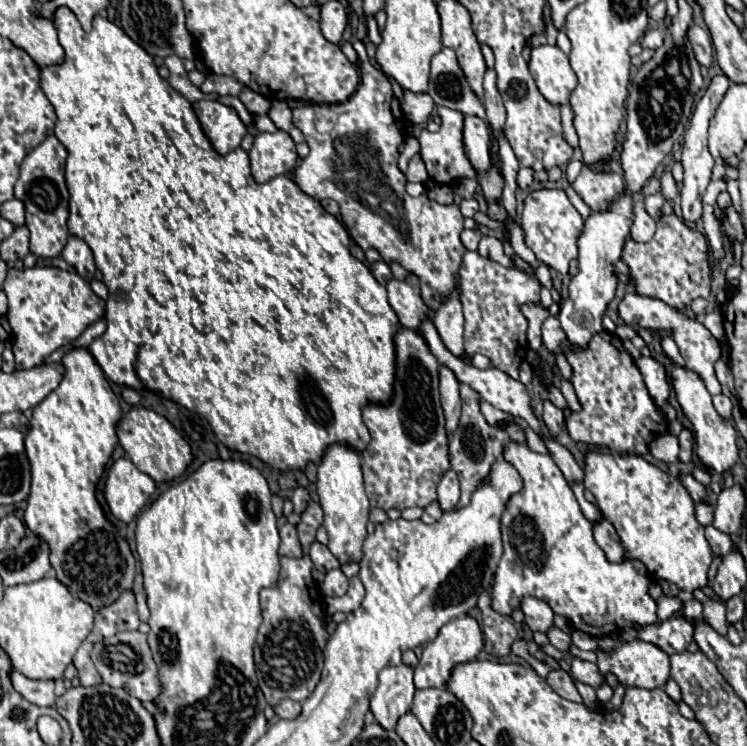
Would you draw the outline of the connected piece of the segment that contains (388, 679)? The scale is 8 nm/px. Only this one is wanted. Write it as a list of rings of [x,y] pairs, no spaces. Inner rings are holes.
[[[400,664],[380,672],[380,684],[370,698],[370,712],[384,730],[394,730],[398,720],[410,710],[414,698],[414,668]]]

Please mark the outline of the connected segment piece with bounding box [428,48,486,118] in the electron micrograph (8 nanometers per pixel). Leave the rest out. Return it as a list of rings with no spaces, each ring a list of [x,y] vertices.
[[[442,48],[432,58],[430,88],[428,94],[436,106],[446,106],[462,114],[472,114],[484,118],[484,104],[468,86],[462,68],[458,66],[456,54],[450,48]]]

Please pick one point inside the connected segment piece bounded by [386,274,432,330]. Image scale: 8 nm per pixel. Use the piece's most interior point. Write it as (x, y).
(404, 295)

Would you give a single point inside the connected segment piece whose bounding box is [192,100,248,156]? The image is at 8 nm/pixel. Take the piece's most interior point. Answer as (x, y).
(222, 126)

